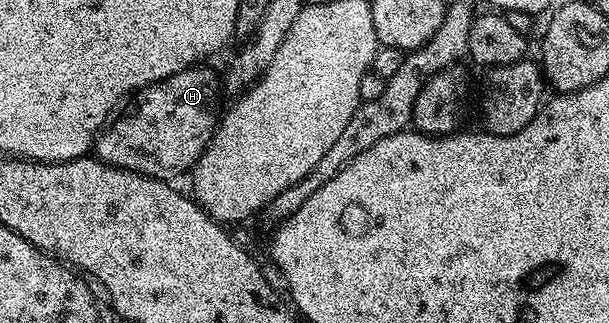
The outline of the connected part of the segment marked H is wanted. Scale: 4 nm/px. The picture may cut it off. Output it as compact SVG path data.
M195 65L168 77L163 83L153 83L137 92L138 112L126 115L109 124L99 134L96 140L96 158L102 163L119 167L125 171L135 171L153 179L174 181L177 175L191 170L199 157L206 151L214 130L218 127L220 110L218 111L218 94L223 94L224 87L220 82L220 75L212 68Z

